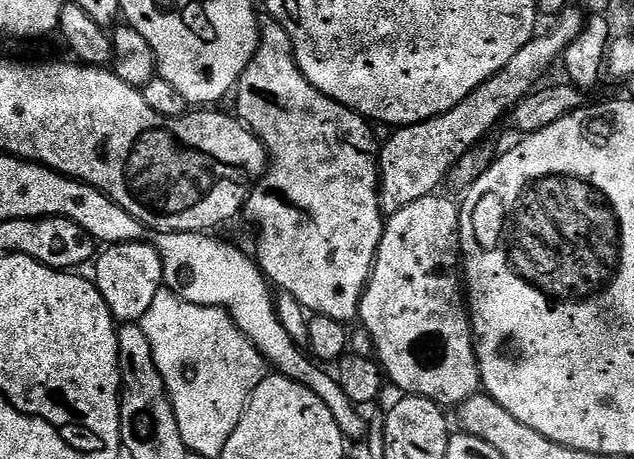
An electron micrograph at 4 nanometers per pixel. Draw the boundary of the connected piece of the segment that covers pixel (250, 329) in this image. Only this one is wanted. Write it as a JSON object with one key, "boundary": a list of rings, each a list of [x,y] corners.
{"boundary":[[[159,233],[153,244],[161,255],[163,284],[176,293],[182,301],[205,307],[226,309],[233,323],[259,348],[259,354],[266,358],[270,368],[280,377],[288,377],[313,391],[329,407],[337,419],[337,427],[348,442],[362,442],[369,432],[369,421],[351,402],[349,395],[341,391],[338,380],[326,373],[322,364],[316,363],[295,340],[281,327],[275,310],[272,286],[262,269],[251,261],[235,245],[218,241],[215,235],[201,233]]]}

